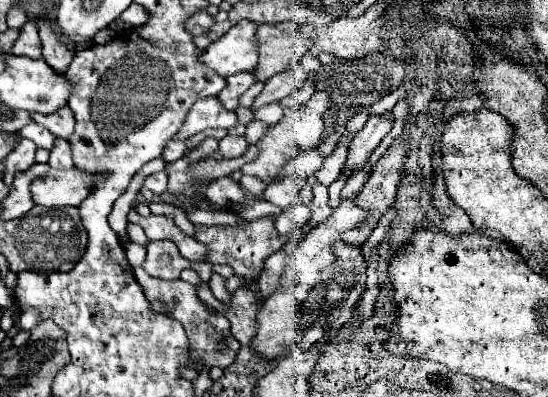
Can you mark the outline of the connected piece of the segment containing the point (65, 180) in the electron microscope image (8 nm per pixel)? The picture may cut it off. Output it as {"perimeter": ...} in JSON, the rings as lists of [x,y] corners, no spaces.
{"perimeter":[[[50,169],[44,177],[32,183],[32,199],[36,205],[60,207],[60,205],[80,205],[92,189],[92,177],[80,173],[80,169],[58,171]]]}

